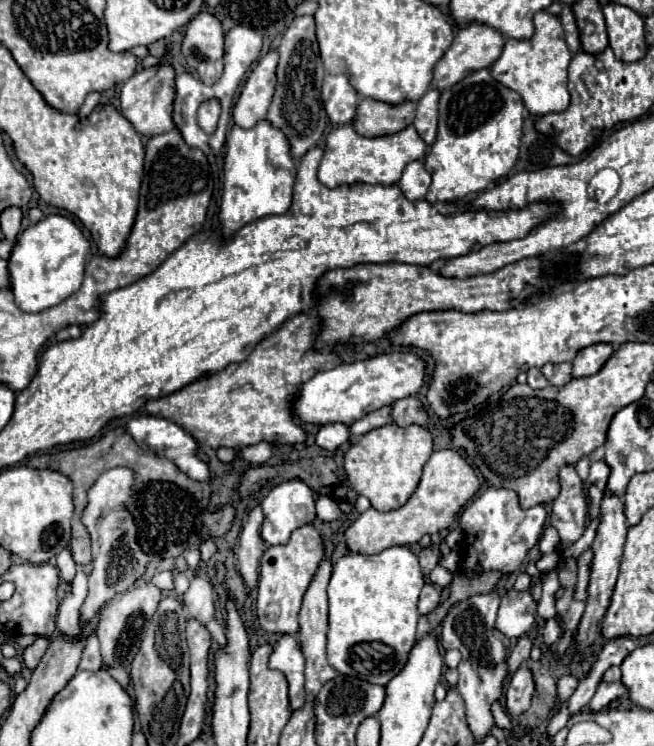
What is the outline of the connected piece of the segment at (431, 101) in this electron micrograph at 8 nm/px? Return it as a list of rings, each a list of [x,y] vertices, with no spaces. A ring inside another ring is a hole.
[[[431,89],[417,101],[417,113],[413,127],[417,129],[419,137],[431,145],[437,135],[437,103],[439,103],[439,91]]]

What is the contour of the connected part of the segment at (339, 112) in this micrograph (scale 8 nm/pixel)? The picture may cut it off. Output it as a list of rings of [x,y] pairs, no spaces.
[[[325,75],[323,89],[321,89],[321,101],[323,101],[327,117],[333,123],[345,125],[355,119],[357,105],[359,105],[359,93],[349,85],[347,77]]]

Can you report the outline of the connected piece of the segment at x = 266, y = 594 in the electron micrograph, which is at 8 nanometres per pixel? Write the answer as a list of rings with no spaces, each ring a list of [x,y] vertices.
[[[303,525],[291,533],[285,545],[271,545],[265,549],[259,563],[259,583],[257,583],[257,617],[265,631],[291,633],[299,631],[297,613],[301,609],[301,599],[315,575],[319,557],[323,557],[323,539],[313,525]]]

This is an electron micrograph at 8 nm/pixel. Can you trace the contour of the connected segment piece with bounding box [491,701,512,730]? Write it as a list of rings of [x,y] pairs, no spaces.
[[[495,701],[491,706],[491,712],[495,720],[495,724],[502,730],[512,729],[511,721],[500,705],[499,701]]]

